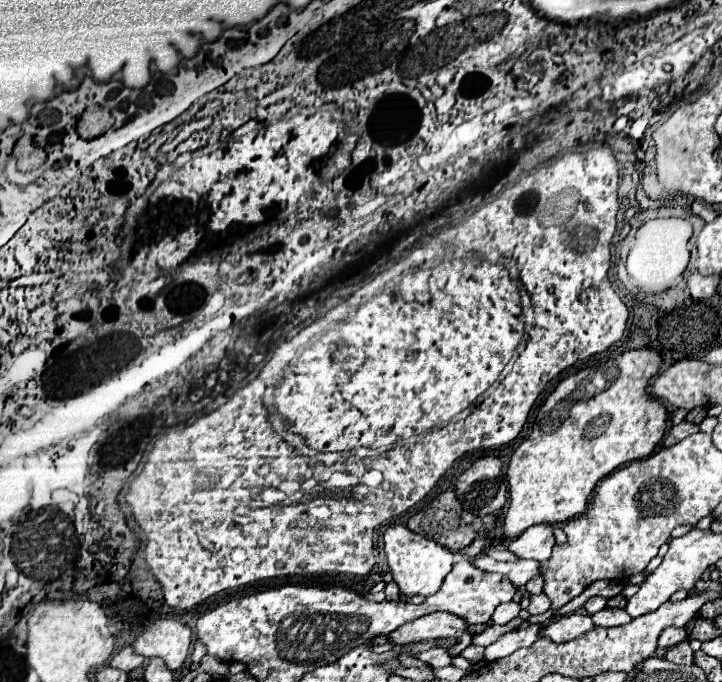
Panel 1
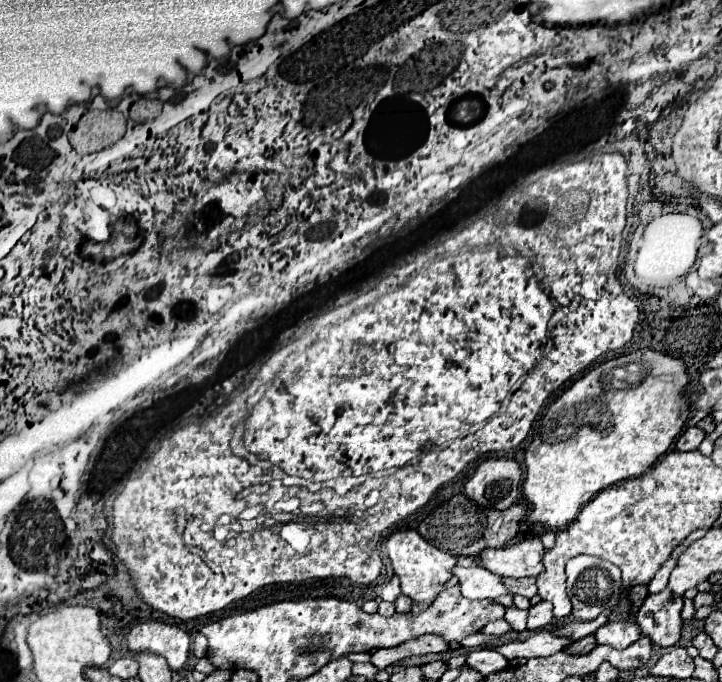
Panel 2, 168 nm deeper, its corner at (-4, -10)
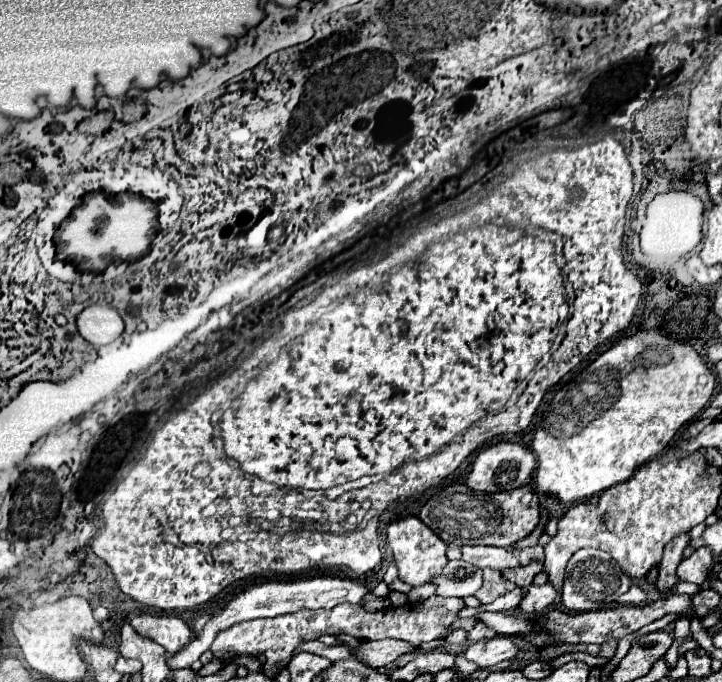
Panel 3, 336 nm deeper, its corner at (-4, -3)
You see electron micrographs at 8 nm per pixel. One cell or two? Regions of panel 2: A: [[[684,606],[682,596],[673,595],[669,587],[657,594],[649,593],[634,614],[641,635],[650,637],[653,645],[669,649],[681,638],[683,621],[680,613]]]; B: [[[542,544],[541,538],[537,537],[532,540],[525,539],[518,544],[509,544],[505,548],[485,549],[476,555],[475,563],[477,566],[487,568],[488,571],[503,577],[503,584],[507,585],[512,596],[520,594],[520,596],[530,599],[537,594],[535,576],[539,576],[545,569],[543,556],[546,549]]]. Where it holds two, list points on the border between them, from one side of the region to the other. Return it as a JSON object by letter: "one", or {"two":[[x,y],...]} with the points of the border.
{"A":"one","B":{"two":[[503,577],[519,578],[534,577]]}}

